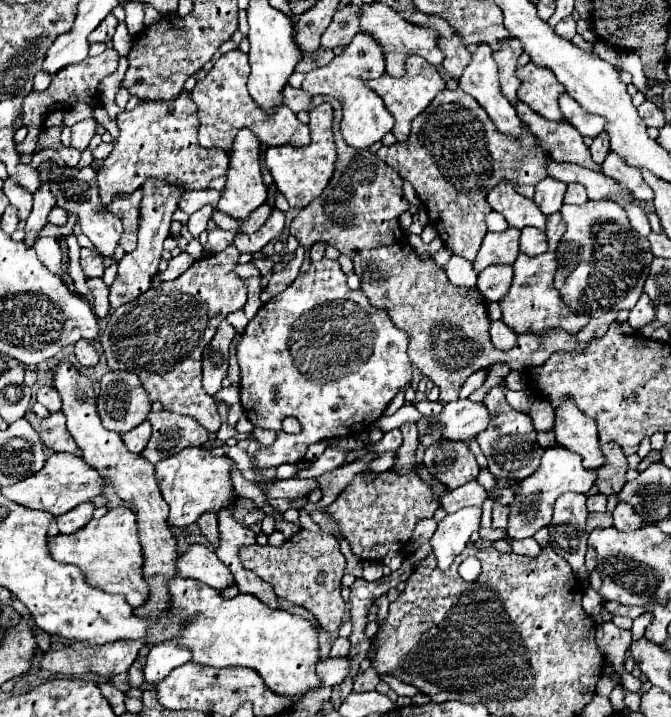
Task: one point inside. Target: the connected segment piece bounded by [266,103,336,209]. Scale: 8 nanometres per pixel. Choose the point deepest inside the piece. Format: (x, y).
(301, 173)

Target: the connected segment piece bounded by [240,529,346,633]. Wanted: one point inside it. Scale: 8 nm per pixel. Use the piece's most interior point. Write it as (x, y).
(306, 570)

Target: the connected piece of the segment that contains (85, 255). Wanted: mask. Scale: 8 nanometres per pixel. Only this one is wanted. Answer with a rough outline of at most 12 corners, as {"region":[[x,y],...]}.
{"region":[[94,249],[80,251],[86,277],[104,275],[104,259]]}

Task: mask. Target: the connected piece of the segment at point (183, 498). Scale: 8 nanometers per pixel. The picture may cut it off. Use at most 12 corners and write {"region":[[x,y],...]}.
{"region":[[206,447],[156,465],[172,527],[230,507],[232,461]]}

